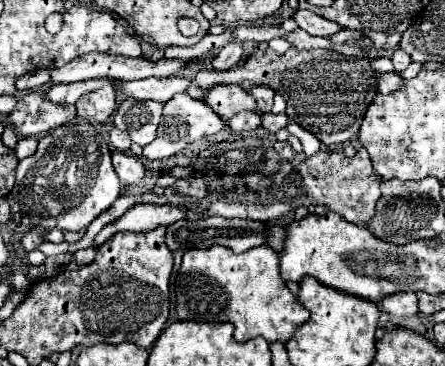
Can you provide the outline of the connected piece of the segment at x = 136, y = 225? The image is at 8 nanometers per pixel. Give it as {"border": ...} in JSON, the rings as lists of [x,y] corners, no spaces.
{"border":[[[147,203],[137,204],[133,209],[129,209],[123,217],[119,217],[113,223],[105,225],[101,229],[101,233],[95,237],[93,245],[95,247],[103,245],[109,237],[113,237],[119,231],[145,233],[145,231],[151,231],[151,229],[155,229],[159,225],[167,227],[167,225],[171,225],[175,221],[181,221],[181,219],[185,219],[185,211],[181,207],[175,207],[175,205],[157,207],[157,205]]]}

